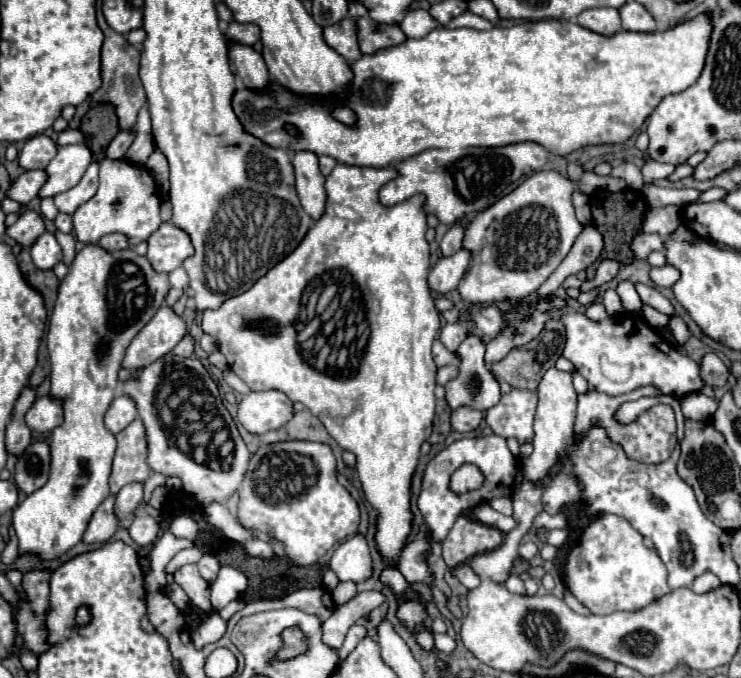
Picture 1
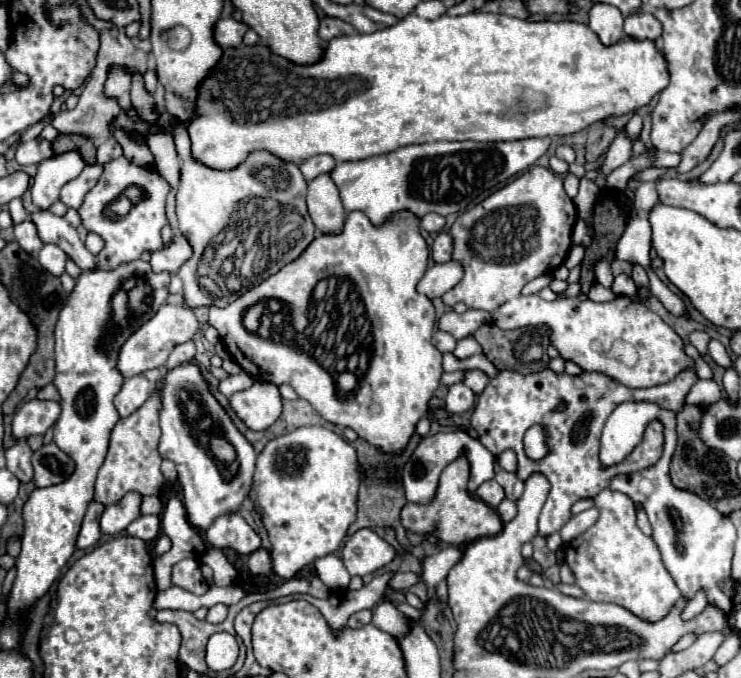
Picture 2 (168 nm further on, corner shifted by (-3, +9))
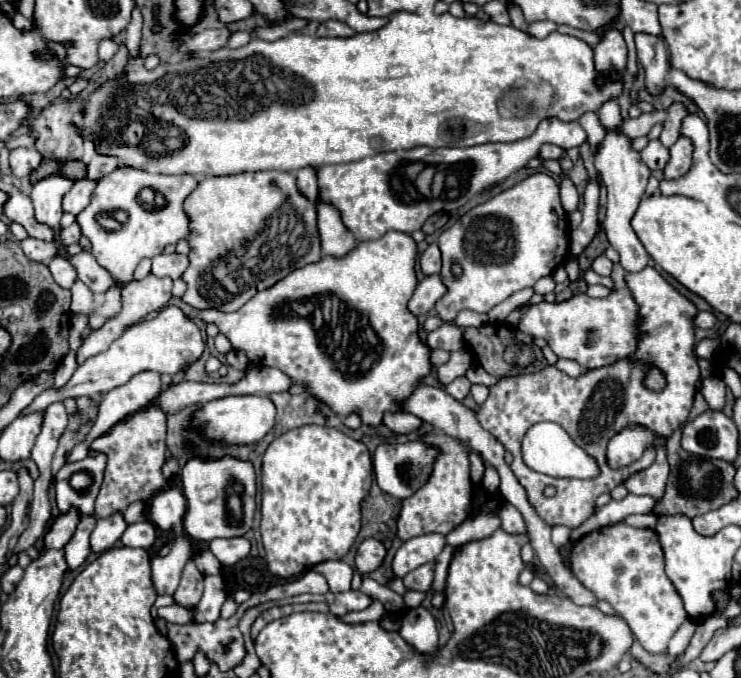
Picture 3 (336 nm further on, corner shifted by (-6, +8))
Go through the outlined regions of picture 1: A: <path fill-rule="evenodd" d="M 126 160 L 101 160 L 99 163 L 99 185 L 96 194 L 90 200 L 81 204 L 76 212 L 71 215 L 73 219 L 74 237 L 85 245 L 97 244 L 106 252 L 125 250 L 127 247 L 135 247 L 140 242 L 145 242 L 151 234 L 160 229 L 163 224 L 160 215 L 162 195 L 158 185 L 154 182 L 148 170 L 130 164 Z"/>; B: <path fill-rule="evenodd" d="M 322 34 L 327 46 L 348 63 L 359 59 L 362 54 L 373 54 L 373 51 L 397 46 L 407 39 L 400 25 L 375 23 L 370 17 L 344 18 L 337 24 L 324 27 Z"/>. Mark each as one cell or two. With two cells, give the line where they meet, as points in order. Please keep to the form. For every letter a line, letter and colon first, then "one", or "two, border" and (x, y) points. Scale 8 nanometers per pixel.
A: two, border (97, 243), (103, 235), (116, 232), (126, 240), (129, 246)
B: two, border (355, 19), (357, 43), (362, 53)

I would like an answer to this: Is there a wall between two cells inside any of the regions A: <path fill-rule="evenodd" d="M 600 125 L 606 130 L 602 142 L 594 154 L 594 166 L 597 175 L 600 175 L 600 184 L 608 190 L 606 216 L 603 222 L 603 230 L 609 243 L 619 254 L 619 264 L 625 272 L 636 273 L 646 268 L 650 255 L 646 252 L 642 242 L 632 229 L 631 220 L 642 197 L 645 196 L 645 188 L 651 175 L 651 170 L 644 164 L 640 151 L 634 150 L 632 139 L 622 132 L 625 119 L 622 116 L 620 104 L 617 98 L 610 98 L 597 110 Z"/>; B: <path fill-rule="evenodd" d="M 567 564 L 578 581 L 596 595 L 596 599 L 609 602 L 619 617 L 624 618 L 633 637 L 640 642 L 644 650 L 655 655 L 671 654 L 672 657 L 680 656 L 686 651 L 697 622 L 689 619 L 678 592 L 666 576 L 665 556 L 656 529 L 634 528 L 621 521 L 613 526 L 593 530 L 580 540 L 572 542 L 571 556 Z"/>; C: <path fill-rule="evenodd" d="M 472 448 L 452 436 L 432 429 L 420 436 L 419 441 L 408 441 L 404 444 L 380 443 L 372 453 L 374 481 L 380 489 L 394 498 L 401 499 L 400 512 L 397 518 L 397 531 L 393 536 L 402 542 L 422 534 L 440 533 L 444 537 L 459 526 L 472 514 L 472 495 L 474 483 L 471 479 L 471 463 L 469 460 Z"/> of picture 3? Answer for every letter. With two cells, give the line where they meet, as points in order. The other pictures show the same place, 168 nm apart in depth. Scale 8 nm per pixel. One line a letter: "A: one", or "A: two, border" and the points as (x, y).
A: one
B: two, border (688, 619), (677, 628), (667, 643), (667, 652)
C: two, border (418, 441), (434, 447), (437, 453), (433, 458), (427, 479), (409, 496), (401, 499)

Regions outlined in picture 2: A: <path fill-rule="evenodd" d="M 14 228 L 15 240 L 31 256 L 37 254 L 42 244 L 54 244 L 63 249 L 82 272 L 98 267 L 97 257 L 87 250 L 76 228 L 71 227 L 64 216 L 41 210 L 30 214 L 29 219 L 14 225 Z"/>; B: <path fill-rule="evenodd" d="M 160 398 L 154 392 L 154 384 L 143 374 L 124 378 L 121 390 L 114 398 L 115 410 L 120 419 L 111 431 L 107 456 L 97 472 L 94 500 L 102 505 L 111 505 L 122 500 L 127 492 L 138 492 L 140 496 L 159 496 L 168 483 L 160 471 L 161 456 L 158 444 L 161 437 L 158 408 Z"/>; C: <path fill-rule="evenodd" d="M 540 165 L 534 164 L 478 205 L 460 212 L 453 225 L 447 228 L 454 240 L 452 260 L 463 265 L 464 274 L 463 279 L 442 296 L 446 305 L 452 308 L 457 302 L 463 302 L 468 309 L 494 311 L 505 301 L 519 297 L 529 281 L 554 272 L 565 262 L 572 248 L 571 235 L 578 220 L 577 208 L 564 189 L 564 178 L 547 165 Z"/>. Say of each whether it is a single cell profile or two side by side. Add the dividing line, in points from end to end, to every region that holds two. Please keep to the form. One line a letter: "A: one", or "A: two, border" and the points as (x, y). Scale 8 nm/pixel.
A: two, border (29, 219), (35, 226), (35, 232), (42, 243)
B: two, border (154, 392), (133, 412), (120, 418)
C: one

